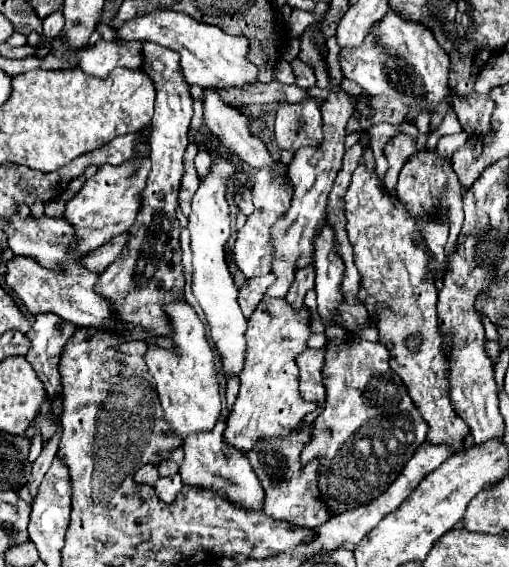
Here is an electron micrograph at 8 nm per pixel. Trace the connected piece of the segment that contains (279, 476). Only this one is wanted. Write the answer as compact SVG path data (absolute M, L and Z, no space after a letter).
M302 422L296 430L292 430L292 434L288 434L288 438L272 438L272 442L256 442L256 450L250 450L246 454L266 492L264 514L304 528L322 526L324 522L336 516L320 496L318 462L308 462L308 466L302 466L300 462L300 452L312 438L312 426L314 424Z

